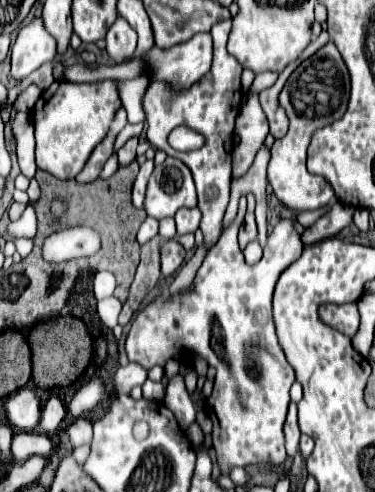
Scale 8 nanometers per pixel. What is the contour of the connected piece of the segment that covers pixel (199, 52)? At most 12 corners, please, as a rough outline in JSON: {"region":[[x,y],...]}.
{"region":[[197,33],[145,59],[153,79],[189,87],[211,69],[213,39]]}

